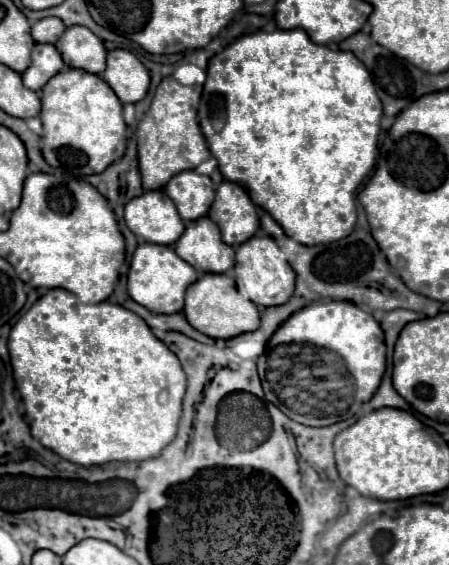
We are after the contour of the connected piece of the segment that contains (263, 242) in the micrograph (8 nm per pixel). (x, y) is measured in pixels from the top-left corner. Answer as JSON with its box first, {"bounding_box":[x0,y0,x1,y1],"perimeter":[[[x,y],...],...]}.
{"bounding_box":[234,236,296,306],"perimeter":[[[254,236],[252,240],[246,240],[244,244],[238,246],[234,276],[236,276],[238,292],[258,306],[280,306],[294,292],[296,274],[290,268],[286,254],[278,248],[278,244],[270,236],[264,236],[264,238]]]}

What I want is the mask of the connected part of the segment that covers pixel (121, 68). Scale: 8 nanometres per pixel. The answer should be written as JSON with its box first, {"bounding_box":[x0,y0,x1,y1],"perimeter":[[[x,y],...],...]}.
{"bounding_box":[102,48,150,104],"perimeter":[[[120,48],[108,52],[108,66],[102,78],[124,104],[140,102],[150,88],[150,72],[132,52]]]}

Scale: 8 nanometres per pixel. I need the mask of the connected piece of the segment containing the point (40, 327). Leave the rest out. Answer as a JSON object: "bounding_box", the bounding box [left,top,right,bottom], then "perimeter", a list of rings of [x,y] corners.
{"bounding_box":[8,288,186,468],"perimeter":[[[54,288],[14,324],[8,350],[30,432],[60,458],[86,468],[108,462],[142,462],[158,458],[176,438],[186,374],[178,356],[134,312],[112,302],[82,304],[72,292]]]}

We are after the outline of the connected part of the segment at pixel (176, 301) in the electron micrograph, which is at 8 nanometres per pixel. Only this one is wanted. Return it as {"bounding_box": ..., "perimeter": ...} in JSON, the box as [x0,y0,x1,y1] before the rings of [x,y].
{"bounding_box":[128,244,198,314],"perimeter":[[[140,244],[132,256],[130,272],[128,272],[128,296],[146,306],[156,314],[174,314],[184,308],[186,288],[194,284],[198,278],[196,270],[190,264],[184,264],[180,256],[170,246],[160,244]]]}

